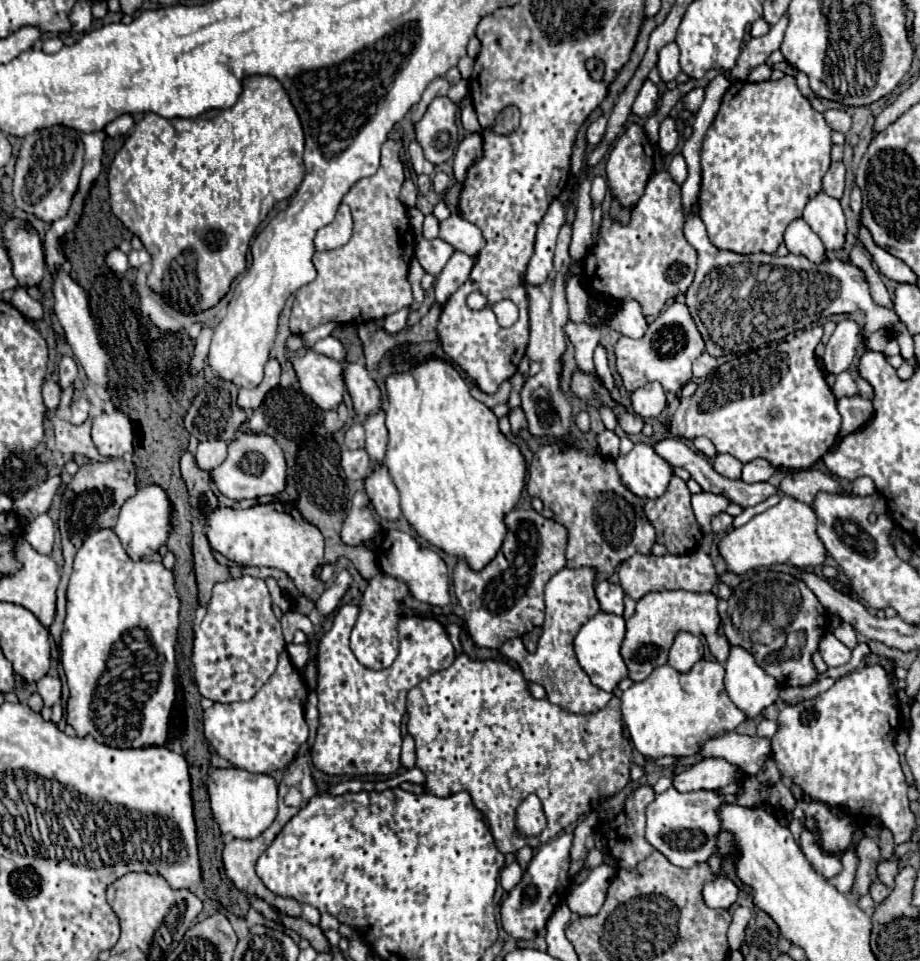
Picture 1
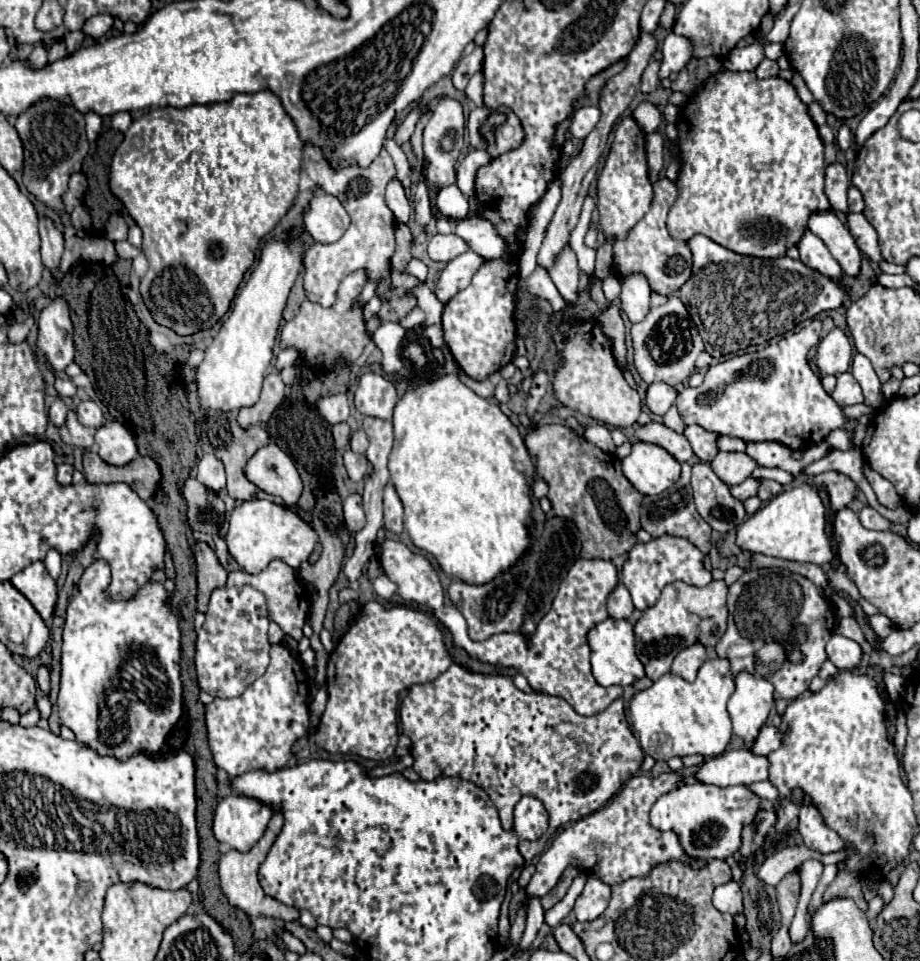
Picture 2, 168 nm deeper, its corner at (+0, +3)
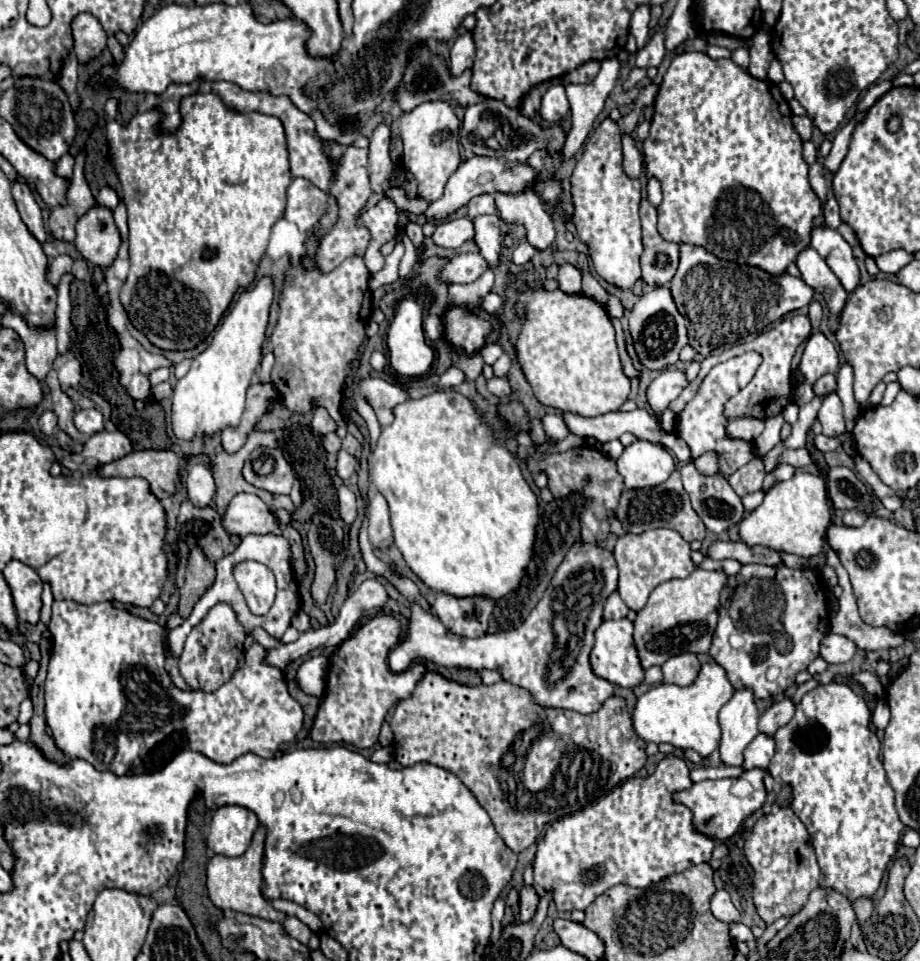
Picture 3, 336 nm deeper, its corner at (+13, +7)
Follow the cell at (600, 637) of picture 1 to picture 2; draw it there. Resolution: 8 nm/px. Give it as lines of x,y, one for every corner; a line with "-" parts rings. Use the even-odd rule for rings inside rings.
605,619
599,623
595,629
589,631
589,647
591,647
591,667
593,675
599,685
633,685
637,679
645,677
645,669
635,653
635,635
633,635
633,625
629,621
619,621
619,619

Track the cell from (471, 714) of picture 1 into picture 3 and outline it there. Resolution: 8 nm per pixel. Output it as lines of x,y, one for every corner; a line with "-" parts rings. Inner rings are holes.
428,671
416,685
414,693
408,699
398,701
390,727
394,731
394,755
400,765
410,767
426,761
454,773
476,795
478,803
488,811
496,833
504,839
504,843
514,853
522,853
536,841
536,837
548,823
604,797
604,793
614,789
624,779
632,777
646,763
646,745
636,737
632,729
632,719
624,699
610,697
598,711
590,715
566,711
566,717
570,719
570,725
574,729
568,737
566,747
556,747
550,755
540,757
538,745
542,733
546,731
548,719
544,707
534,701
530,691
506,681
498,681
490,687
472,687
444,679
436,671
-
610,729
620,731
622,737
618,739
618,745
610,743

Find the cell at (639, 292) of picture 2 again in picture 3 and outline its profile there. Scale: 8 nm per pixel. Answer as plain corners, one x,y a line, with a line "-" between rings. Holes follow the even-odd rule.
604,119
590,139
584,145
584,153
576,163
572,173
572,201
574,215
572,223
580,239
588,245
596,273
616,285
622,291
630,291
640,279
640,255
642,255
642,237
640,237
640,181
630,179
622,169
622,145
620,129
614,121

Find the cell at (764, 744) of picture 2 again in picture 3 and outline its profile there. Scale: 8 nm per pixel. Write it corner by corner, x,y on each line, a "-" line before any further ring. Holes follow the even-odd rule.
782,699
776,705
768,707
768,711
760,717
760,723
758,723
760,733
772,737
776,729
784,727
792,719
792,709
794,709
794,703
790,699

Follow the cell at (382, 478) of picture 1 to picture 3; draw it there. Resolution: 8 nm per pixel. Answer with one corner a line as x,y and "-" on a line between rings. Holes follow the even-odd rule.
374,493
370,497
370,525
368,525
368,535
374,547
386,549
394,539
392,539
392,527
390,527
390,509
382,493

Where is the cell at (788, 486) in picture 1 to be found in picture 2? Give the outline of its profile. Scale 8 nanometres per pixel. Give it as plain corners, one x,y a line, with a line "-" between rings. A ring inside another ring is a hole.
827,471
827,473
817,475
815,485
825,487
827,497
829,497
829,505
833,511
845,509
857,497
855,481
851,481
847,475
837,473
837,471

